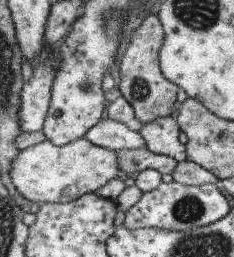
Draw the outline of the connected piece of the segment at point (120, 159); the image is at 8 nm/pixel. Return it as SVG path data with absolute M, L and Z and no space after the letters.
M142 147L139 149L120 149L112 151L116 157L116 164L120 176L134 176L146 169L154 169L162 174L170 174L177 161L172 157L150 152Z

